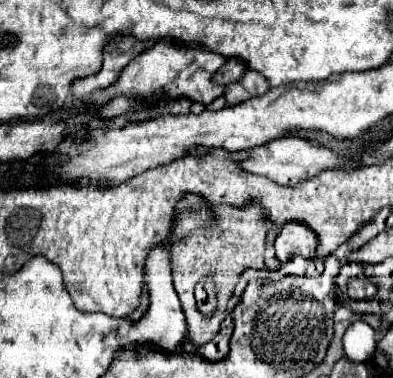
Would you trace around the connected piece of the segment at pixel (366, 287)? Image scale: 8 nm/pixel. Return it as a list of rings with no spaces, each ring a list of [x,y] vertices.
[[[349,279],[347,281],[347,295],[353,301],[361,301],[361,299],[373,299],[375,297],[375,283],[367,281],[367,279]]]

